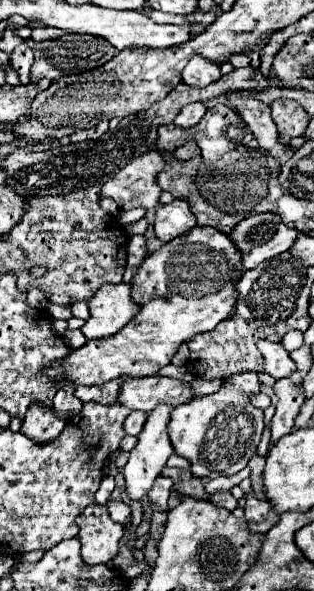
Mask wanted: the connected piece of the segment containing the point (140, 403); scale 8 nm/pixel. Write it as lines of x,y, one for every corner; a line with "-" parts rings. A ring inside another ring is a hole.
123,377
123,385
119,391
119,403
129,409
139,411
153,411
155,405
167,403
167,405
181,405
193,399
191,387
185,381
171,379
171,377

